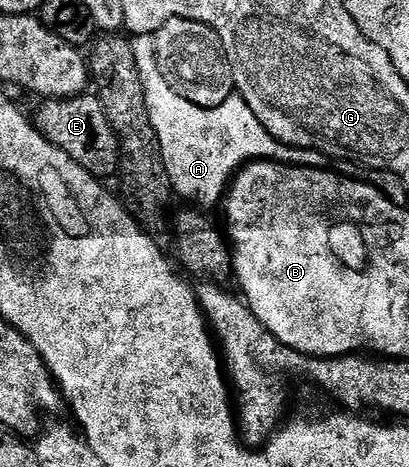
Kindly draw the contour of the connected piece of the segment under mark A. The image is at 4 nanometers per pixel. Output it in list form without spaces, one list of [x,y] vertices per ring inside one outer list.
[[[133,36],[132,45],[139,74],[142,75],[143,90],[146,94],[147,110],[151,124],[158,135],[162,158],[167,174],[173,183],[174,193],[185,200],[194,200],[194,205],[209,210],[212,204],[220,205],[227,195],[227,185],[239,171],[237,156],[246,156],[246,161],[276,160],[302,168],[324,169],[327,157],[323,152],[311,148],[292,148],[290,144],[280,144],[263,127],[259,118],[247,106],[247,102],[236,94],[214,108],[195,106],[169,83],[161,73],[157,61],[157,51],[153,36]]]

